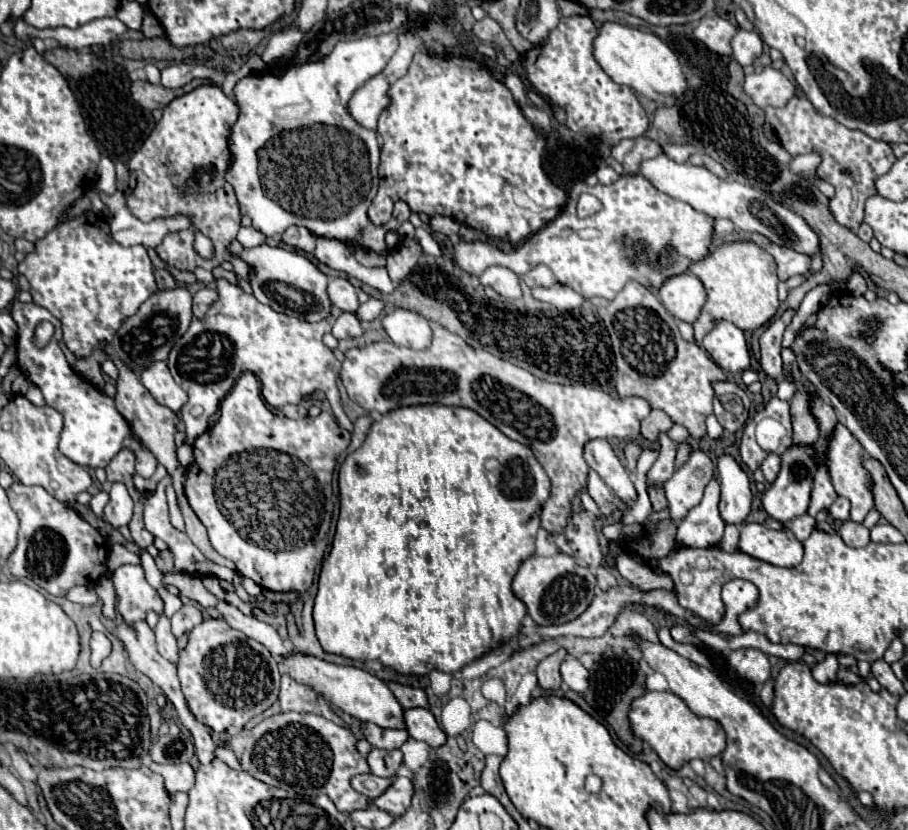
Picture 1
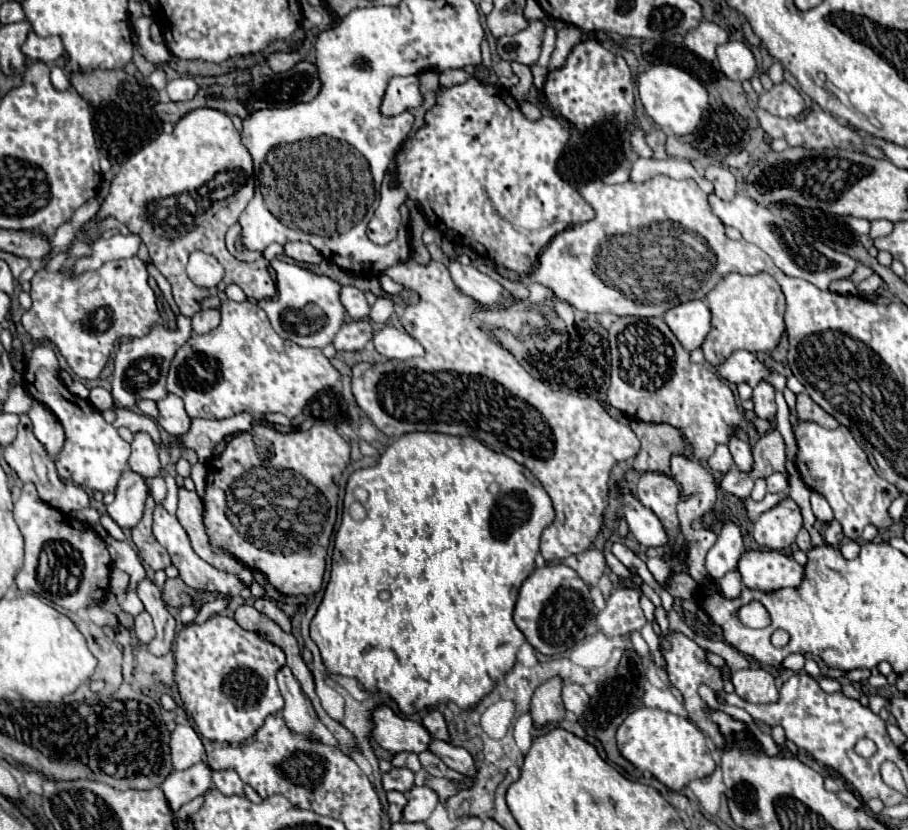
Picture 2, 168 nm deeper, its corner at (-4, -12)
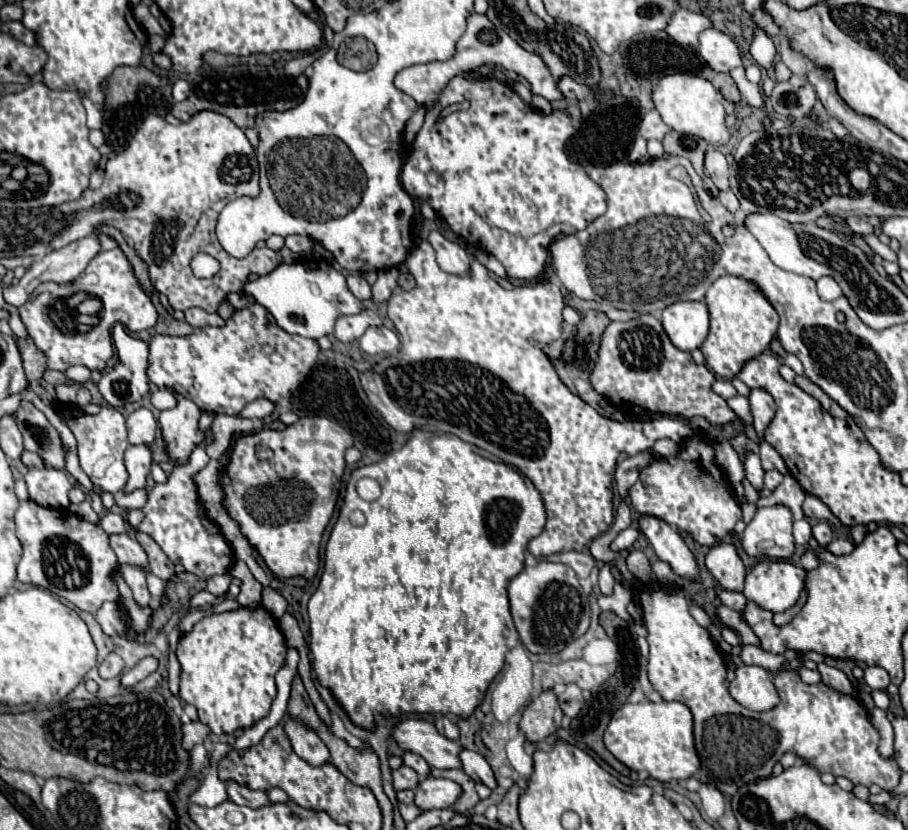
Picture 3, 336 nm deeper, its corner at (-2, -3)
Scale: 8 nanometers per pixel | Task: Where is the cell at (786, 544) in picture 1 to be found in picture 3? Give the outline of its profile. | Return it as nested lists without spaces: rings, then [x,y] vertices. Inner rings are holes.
[[[765,560],[755,564],[745,576],[743,594],[747,600],[777,614],[793,608],[805,584],[805,570],[791,562]]]

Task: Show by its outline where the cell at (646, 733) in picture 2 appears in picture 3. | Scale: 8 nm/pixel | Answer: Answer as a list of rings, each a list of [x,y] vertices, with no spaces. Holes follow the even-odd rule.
[[[681,702],[623,704],[611,716],[603,742],[621,764],[635,772],[645,770],[659,782],[685,780],[699,770],[699,758],[693,744],[693,716]]]

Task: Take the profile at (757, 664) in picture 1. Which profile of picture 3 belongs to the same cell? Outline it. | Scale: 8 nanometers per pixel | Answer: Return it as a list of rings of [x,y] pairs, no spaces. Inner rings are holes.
[[[739,666],[737,678],[729,684],[729,694],[735,702],[755,712],[765,712],[779,704],[771,676],[761,666]]]

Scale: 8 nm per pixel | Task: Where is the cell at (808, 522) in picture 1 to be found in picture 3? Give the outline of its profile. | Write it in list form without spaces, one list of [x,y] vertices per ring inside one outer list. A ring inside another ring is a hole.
[[[805,520],[795,522],[793,524],[793,536],[795,536],[797,544],[805,546],[811,540],[811,526],[809,526],[809,522],[805,522]]]

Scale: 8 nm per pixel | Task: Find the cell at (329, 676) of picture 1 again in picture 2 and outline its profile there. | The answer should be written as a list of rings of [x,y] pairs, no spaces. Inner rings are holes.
[[[387,705],[375,707],[371,735],[389,753],[399,753],[399,751],[421,753],[427,749],[431,741],[431,735],[421,723],[411,721],[407,717],[401,719]]]

